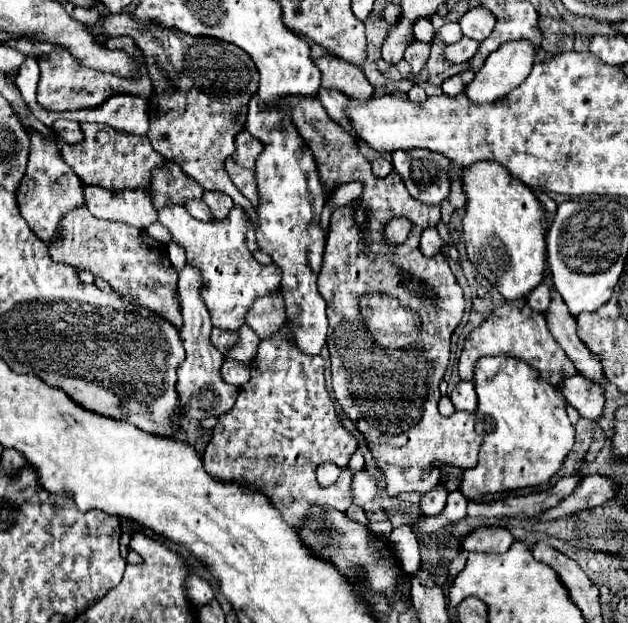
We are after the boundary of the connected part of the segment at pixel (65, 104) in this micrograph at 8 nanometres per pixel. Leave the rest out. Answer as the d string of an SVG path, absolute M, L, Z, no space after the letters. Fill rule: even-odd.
M58 53L54 55L44 55L38 59L40 63L40 83L38 83L38 103L48 109L48 111L76 111L76 109L88 109L88 107L98 107L112 95L120 93L130 93L130 95L144 95L152 91L152 83L148 79L148 71L140 69L136 79L124 81L120 75L108 75L100 71L92 71L86 67L80 67L76 59L68 53Z

